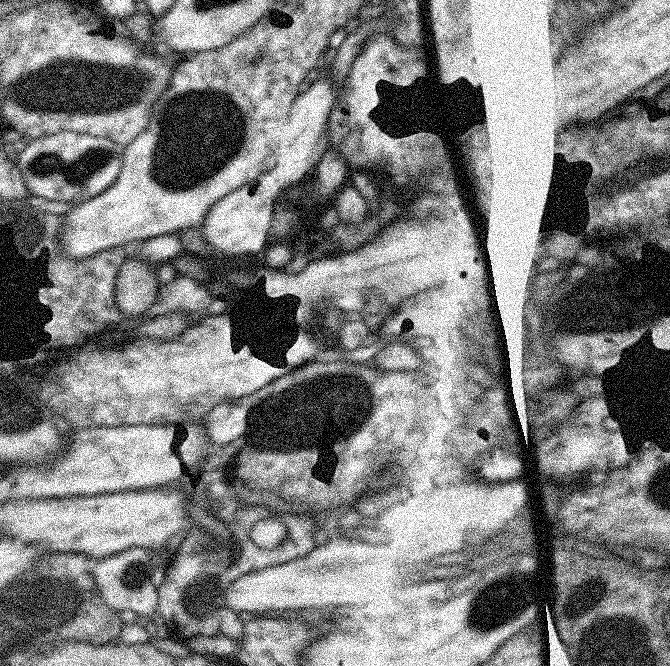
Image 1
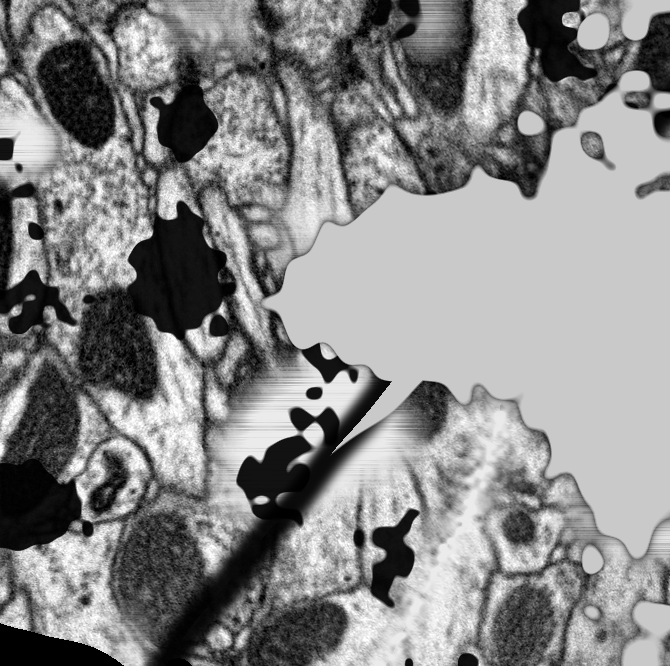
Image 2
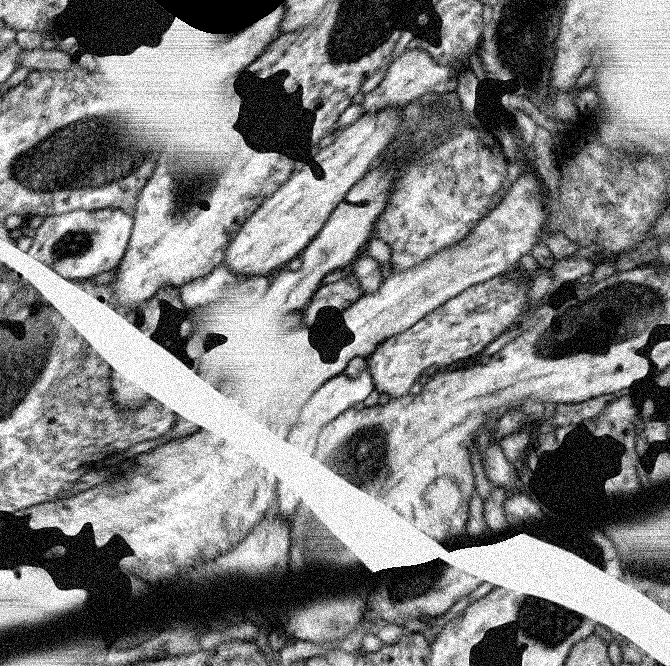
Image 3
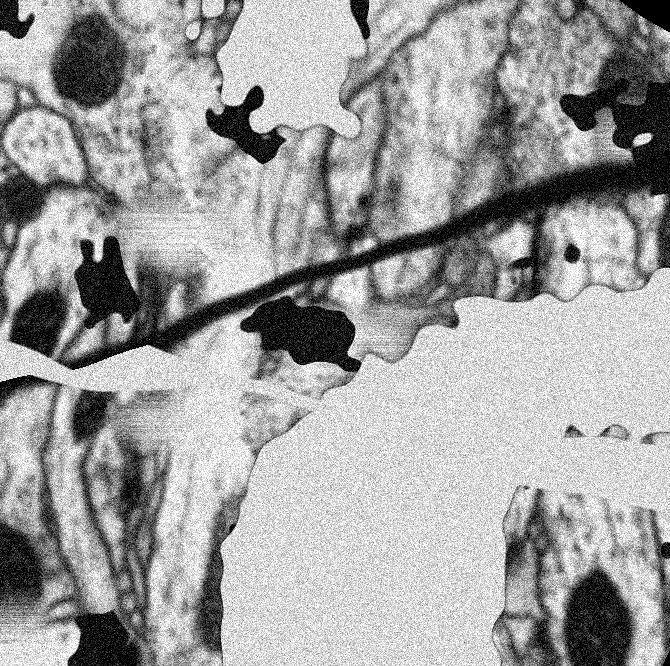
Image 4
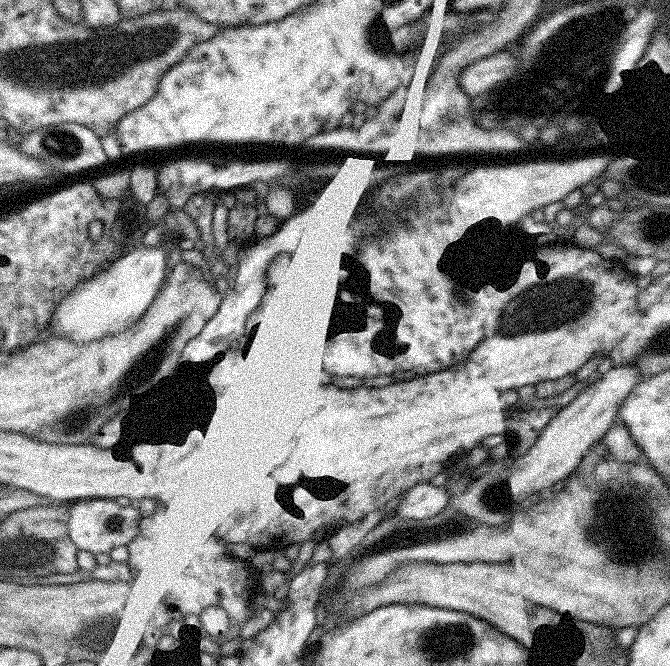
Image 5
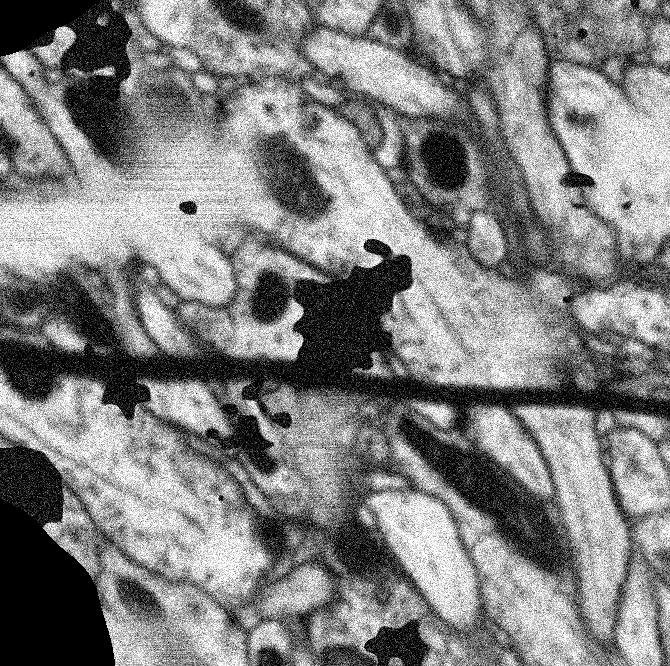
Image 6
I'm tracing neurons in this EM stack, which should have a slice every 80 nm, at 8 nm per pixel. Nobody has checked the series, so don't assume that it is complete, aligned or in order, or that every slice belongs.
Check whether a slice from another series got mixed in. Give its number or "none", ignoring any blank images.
none

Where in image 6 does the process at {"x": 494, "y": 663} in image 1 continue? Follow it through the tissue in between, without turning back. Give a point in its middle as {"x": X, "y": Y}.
{"x": 652, "y": 86}

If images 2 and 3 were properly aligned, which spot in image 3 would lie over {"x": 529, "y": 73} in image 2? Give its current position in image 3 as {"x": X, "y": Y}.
{"x": 606, "y": 393}

